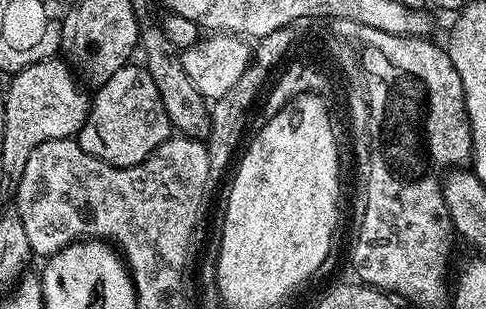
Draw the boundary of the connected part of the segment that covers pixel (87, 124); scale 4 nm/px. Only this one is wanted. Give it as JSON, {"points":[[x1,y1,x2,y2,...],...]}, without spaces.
{"points":[[130,64,119,68,111,80,96,87,89,103,89,114,75,135,83,152,112,166,139,164,171,137,171,123,163,108,159,88,155,88,149,71,137,66]]}

